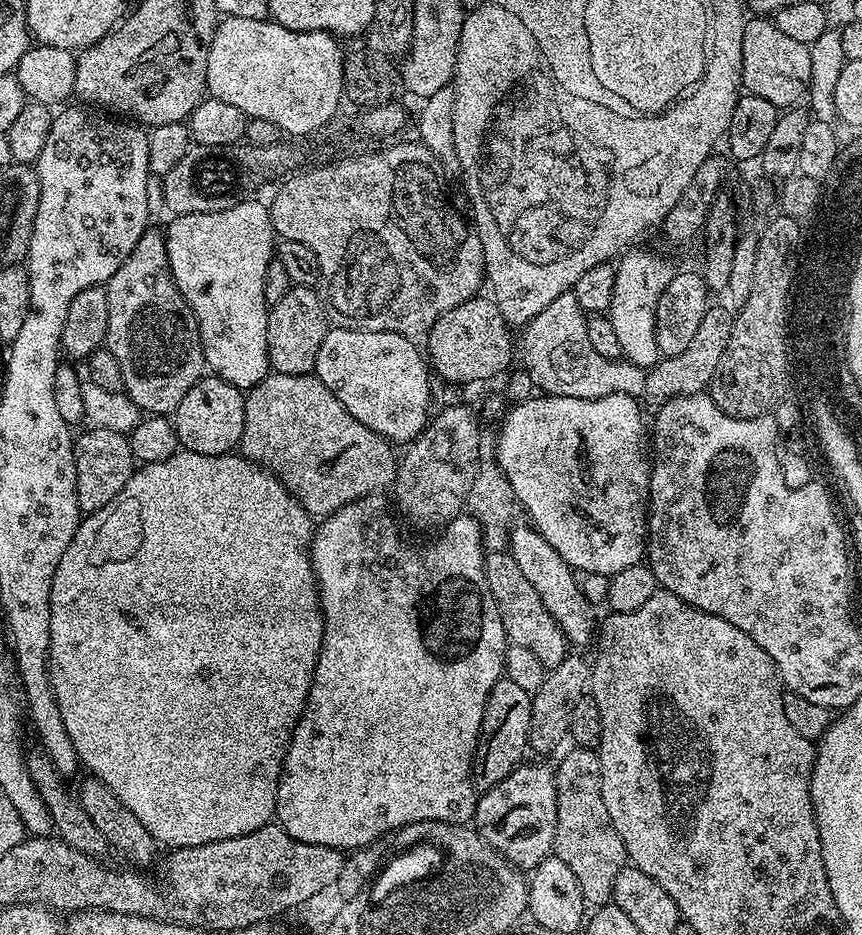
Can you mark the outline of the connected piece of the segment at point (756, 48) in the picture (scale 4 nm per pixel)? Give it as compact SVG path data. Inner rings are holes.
M749 19L742 38L740 79L751 95L766 98L766 102L770 102L777 110L787 110L799 105L800 99L803 101L807 97L811 84L810 47L782 34L782 30L778 30L778 26L771 19Z

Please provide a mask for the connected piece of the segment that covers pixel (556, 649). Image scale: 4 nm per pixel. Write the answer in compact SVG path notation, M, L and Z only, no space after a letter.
M508 550L488 552L484 557L484 573L486 586L498 606L498 614L502 618L504 635L511 643L530 650L542 662L545 670L558 666L570 654L570 643L564 636L558 622L546 610L538 592L522 574Z

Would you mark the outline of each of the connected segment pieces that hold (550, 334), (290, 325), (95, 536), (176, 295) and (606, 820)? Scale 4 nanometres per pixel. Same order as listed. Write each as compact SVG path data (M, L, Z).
M573 291L559 295L546 309L525 325L524 364L535 387L545 395L590 398L622 393L643 397L647 371L625 360L610 360L591 345L587 337L586 313Z
M292 286L281 300L268 309L266 346L269 369L282 374L309 375L316 367L316 355L329 327L330 321L326 315L321 293L315 287Z
M178 451L162 462L154 462L137 467L133 471L130 482L118 490L118 498L106 502L102 510L89 512L81 519L78 530L66 546L66 554L62 554L62 562L58 562L58 570L54 570L54 582L50 590L50 650L48 651L48 672L52 676L54 698L58 702L58 710L62 710L62 722L66 722L66 734L70 734L70 742L74 742L74 750L78 754L81 765L89 768L95 779L101 780L121 802L134 813L138 822L150 830L150 834L161 845L168 844L169 849L202 846L206 842L218 842L226 838L238 838L242 834L250 834L258 830L263 824L269 823L276 815L276 799L278 798L278 782L284 769L284 759L292 741L296 724L304 715L304 708L308 704L308 695L312 685L312 675L318 662L318 654L322 646L324 633L324 615L320 609L320 592L316 588L316 576L312 572L312 534L314 531L313 517L300 505L295 498L285 490L280 479L272 473L260 468L251 460L244 459L239 454L226 456L207 456L193 452Z
M155 226L149 227L138 238L138 246L130 250L126 262L107 282L108 301L110 302L110 326L106 346L118 358L122 366L124 391L127 392L141 413L154 416L168 416L175 413L178 402L186 398L190 386L194 386L205 375L204 351L200 341L198 322L172 277L166 254L165 233Z
M570 748L561 758L560 765L554 768L556 833L552 850L570 866L574 878L578 878L585 901L592 906L603 906L611 901L614 878L626 867L628 852L618 830L614 830L610 822L610 814L606 814L606 802L602 802L599 755L591 748Z

